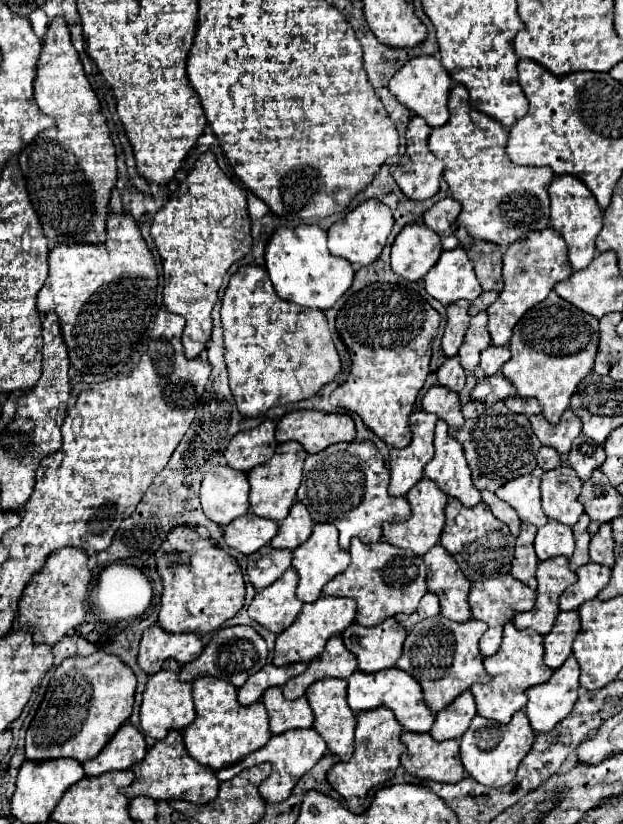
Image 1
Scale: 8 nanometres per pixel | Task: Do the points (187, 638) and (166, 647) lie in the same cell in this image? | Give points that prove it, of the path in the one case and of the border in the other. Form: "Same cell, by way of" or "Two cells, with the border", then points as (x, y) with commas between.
Same cell, by way of (176, 645)

